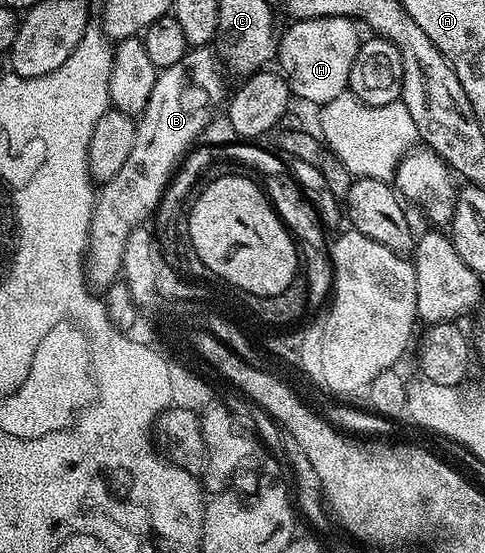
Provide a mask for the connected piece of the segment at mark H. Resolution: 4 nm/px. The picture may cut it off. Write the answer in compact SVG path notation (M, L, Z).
M323 16L313 20L297 20L289 25L285 32L283 29L278 40L278 68L285 82L288 83L289 93L295 99L297 96L298 99L305 100L306 103L313 104L313 106L319 106L338 98L347 89L350 66L362 43L361 29L357 21L346 16Z

